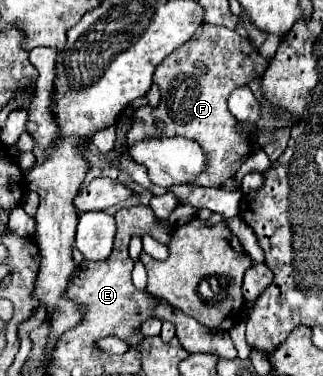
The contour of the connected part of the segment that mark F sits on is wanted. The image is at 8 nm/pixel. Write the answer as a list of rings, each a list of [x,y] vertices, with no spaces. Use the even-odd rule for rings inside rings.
[[[203,24],[189,42],[173,50],[161,66],[157,66],[153,80],[161,86],[161,104],[157,108],[141,106],[135,112],[133,128],[127,134],[127,144],[131,146],[131,138],[147,138],[155,136],[155,122],[161,120],[165,124],[163,134],[181,134],[185,138],[197,138],[201,150],[205,150],[207,166],[197,176],[197,180],[187,182],[189,186],[203,186],[203,188],[221,188],[229,178],[235,176],[239,166],[251,156],[251,148],[245,138],[235,128],[235,118],[229,114],[227,98],[229,94],[245,86],[249,78],[261,78],[263,70],[267,68],[267,60],[263,60],[257,48],[247,40],[241,38],[235,30],[223,26]],[[193,62],[205,62],[209,68],[207,74],[201,74],[193,68]]]

